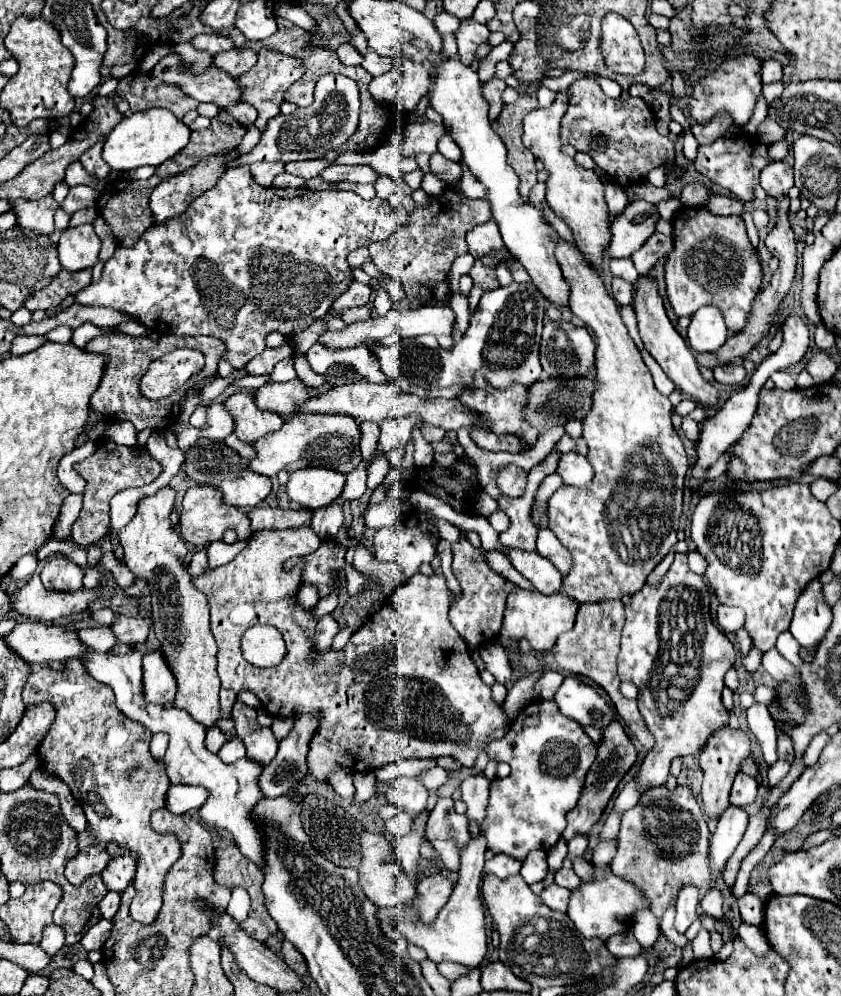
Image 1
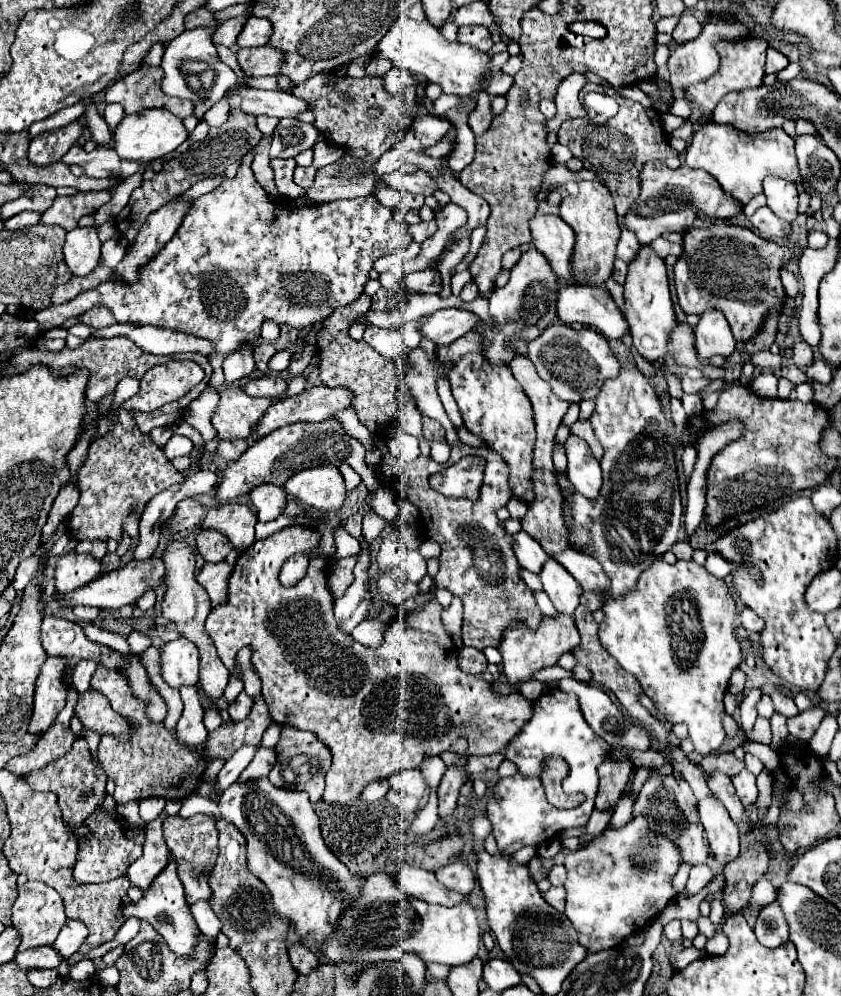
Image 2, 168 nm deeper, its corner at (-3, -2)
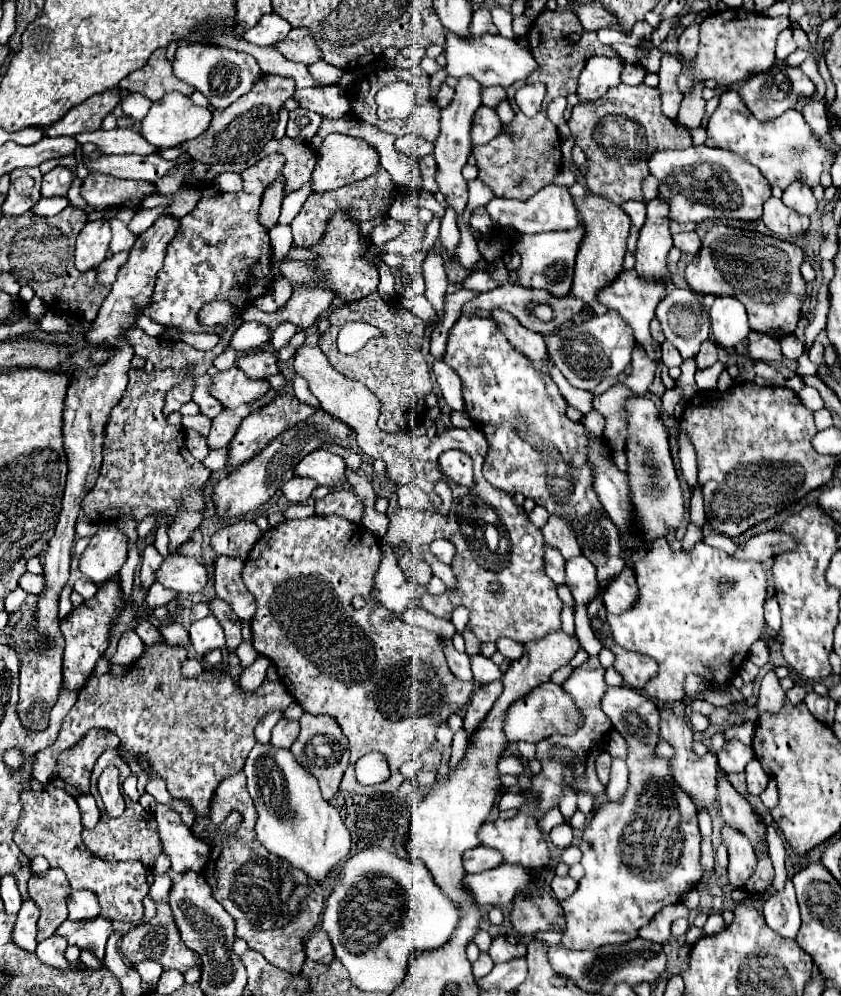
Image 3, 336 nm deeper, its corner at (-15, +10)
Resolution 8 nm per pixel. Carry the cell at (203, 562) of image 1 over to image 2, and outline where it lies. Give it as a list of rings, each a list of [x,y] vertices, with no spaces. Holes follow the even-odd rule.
[[[225,561],[221,563],[205,563],[203,569],[197,575],[197,581],[205,587],[205,591],[211,597],[211,605],[217,607],[227,597],[227,581],[231,577],[233,567]]]

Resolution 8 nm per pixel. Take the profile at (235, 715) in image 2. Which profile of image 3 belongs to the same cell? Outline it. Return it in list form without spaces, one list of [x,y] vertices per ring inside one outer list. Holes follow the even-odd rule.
[[[259,655],[249,667],[245,667],[245,669],[241,671],[241,681],[239,681],[241,687],[243,687],[245,691],[255,691],[255,689],[263,683],[269,665],[271,665],[271,661],[269,661],[267,657]]]

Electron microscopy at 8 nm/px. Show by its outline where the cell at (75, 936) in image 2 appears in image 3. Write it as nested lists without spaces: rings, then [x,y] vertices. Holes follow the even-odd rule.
[[[73,889],[69,893],[69,919],[79,921],[79,919],[93,919],[101,913],[97,895],[87,891],[87,889]]]

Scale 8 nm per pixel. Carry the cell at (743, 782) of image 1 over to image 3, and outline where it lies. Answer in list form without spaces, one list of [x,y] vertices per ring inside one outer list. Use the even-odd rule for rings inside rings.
[[[753,759],[747,765],[745,775],[747,775],[747,791],[749,791],[749,795],[761,795],[763,789],[767,787],[769,775],[763,771],[763,767],[761,767],[761,763],[757,759]]]

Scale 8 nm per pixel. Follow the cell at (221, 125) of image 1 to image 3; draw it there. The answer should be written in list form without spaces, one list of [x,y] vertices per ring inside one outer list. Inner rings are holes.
[[[267,75],[259,79],[251,93],[243,95],[239,101],[229,105],[227,109],[219,109],[213,113],[213,123],[203,137],[197,137],[195,141],[187,141],[189,153],[195,161],[201,163],[247,163],[251,157],[255,157],[267,141],[273,139],[277,117],[281,105],[293,95],[295,81],[291,77],[281,75]]]

